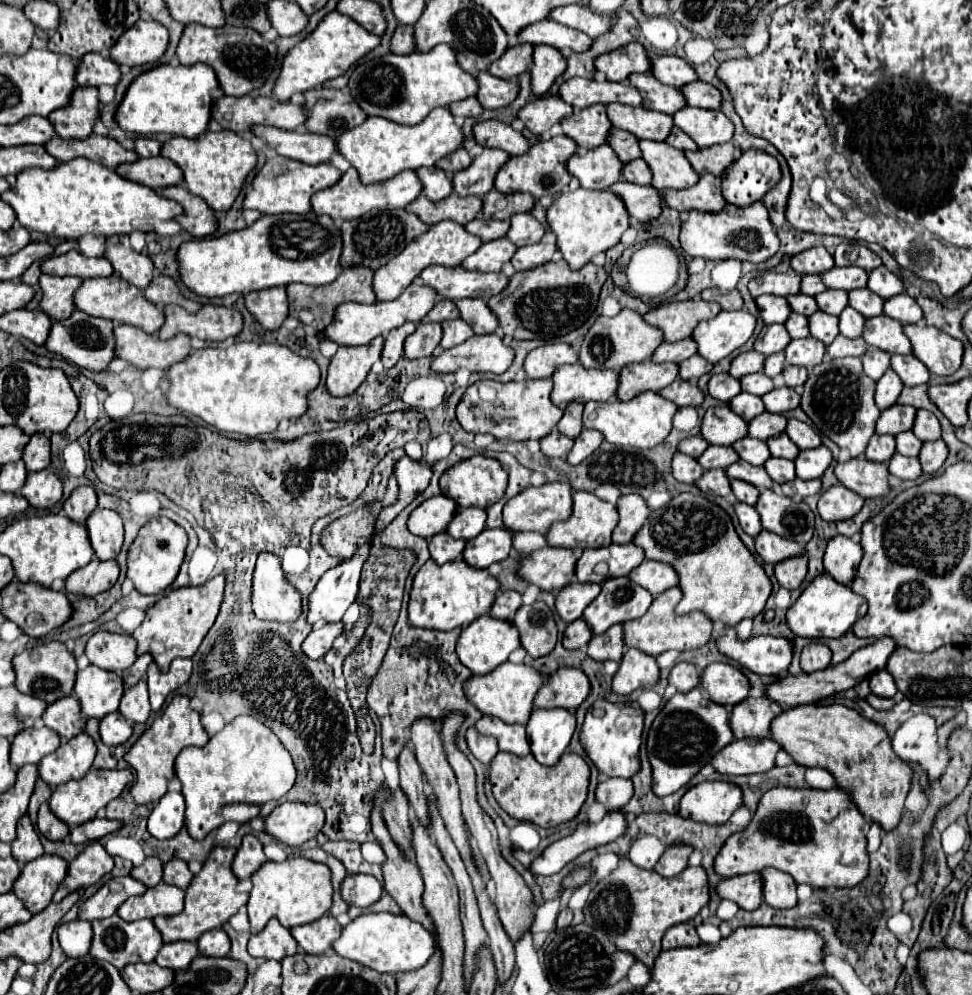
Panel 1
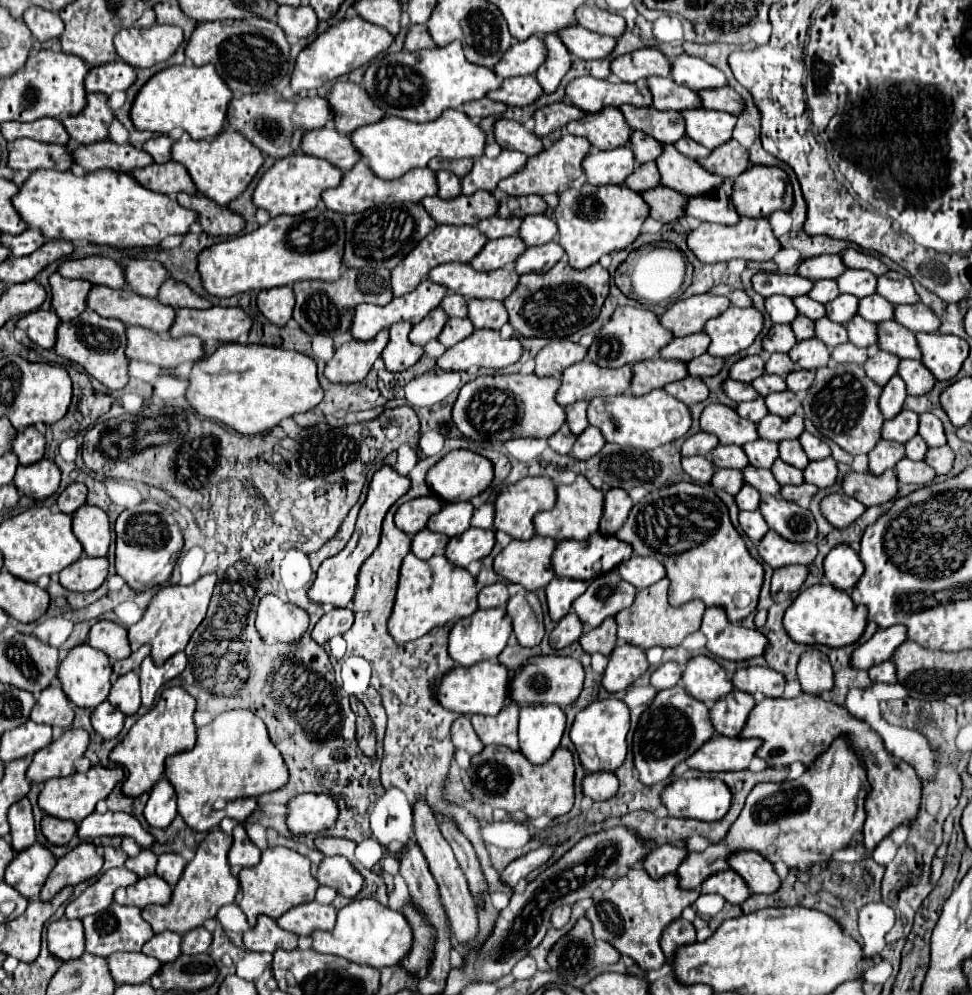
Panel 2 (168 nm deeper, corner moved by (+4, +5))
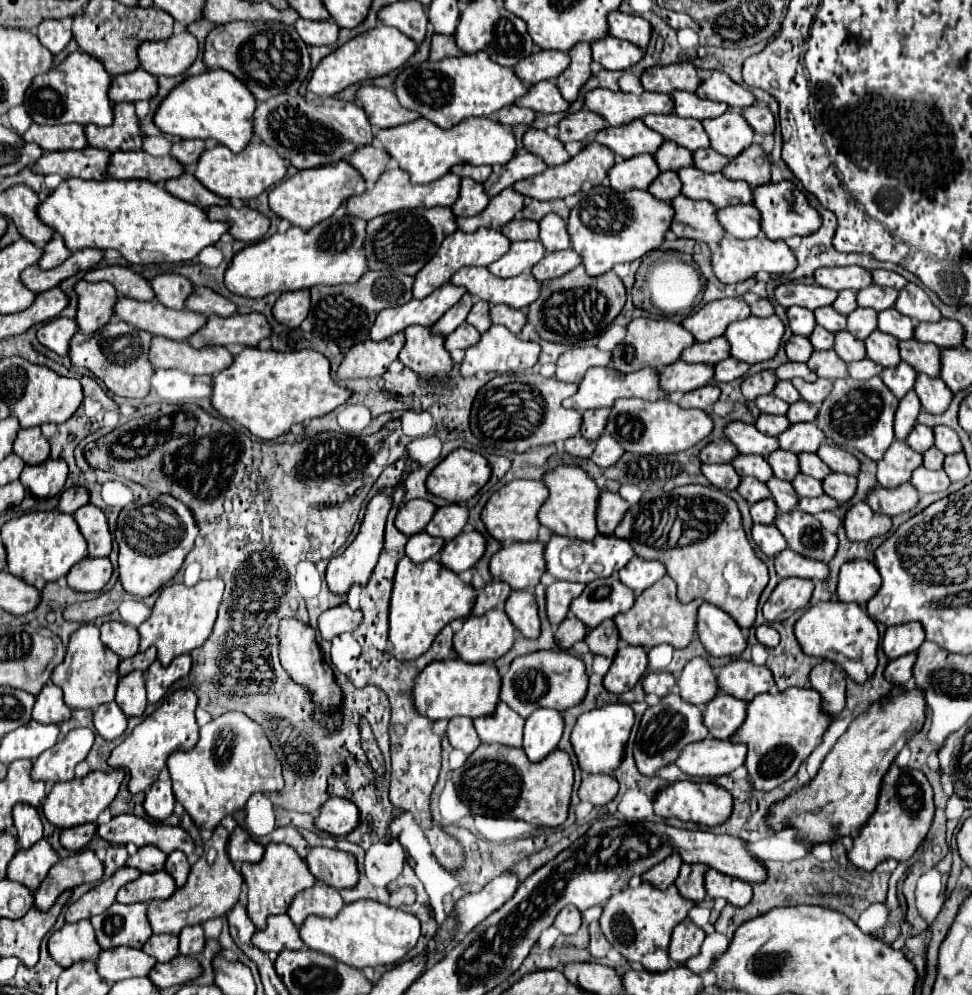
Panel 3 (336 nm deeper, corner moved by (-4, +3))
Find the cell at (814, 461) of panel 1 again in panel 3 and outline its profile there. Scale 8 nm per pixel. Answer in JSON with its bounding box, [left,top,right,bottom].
[823,473,857,503]

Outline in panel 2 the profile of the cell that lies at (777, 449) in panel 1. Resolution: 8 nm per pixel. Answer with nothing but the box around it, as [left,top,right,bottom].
[779,439,809,469]

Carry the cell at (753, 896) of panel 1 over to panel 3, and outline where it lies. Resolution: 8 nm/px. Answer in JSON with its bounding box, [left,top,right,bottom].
[705,871,753,907]

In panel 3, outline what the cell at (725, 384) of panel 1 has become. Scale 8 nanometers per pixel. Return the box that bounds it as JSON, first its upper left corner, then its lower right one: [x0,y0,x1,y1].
[755,395,789,415]

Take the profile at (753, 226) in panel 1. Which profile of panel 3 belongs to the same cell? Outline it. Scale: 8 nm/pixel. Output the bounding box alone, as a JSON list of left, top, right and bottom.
[713,235,797,285]

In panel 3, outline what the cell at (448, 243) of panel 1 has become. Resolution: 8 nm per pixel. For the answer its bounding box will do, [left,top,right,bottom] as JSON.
[413,229,511,299]

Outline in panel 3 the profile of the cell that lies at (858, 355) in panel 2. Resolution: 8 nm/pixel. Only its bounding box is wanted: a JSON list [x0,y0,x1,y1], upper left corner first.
[849,359,883,379]

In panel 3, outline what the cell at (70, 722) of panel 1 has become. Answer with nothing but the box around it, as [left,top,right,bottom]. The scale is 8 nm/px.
[31,683,71,725]

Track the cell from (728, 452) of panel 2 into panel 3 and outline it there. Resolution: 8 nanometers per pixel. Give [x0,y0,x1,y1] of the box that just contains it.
[733,455,773,483]

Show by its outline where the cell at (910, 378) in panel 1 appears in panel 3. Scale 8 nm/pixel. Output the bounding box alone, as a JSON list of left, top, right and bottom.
[915,373,953,415]

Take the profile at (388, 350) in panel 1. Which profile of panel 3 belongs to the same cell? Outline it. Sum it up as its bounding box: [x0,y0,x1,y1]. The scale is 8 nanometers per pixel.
[399,327,453,387]

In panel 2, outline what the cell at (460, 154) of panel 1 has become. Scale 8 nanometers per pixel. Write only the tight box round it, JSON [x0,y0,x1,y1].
[441,159,473,177]

